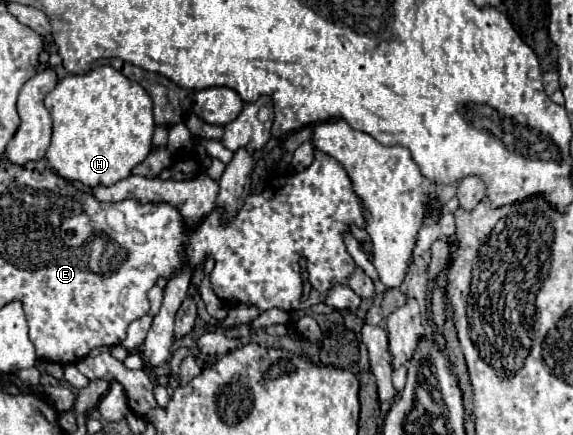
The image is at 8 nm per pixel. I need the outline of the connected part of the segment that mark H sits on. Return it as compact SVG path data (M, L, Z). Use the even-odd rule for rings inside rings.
M110 65L94 67L84 75L66 75L44 99L52 115L52 143L46 159L52 169L86 187L108 187L126 179L152 149L152 99L136 83Z

